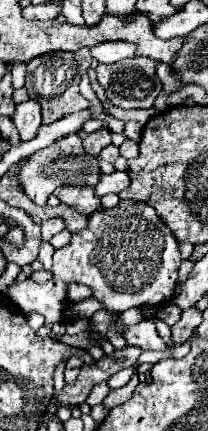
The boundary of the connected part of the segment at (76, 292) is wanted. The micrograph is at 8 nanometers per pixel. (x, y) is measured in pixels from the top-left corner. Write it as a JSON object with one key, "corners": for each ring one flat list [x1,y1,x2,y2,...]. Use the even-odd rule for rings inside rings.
{"corners":[[72,283,70,287,68,287,68,297,72,299,72,301,82,301,82,299,86,299,86,297,90,297,92,295,92,291,86,287,86,285,76,285,76,283]]}

